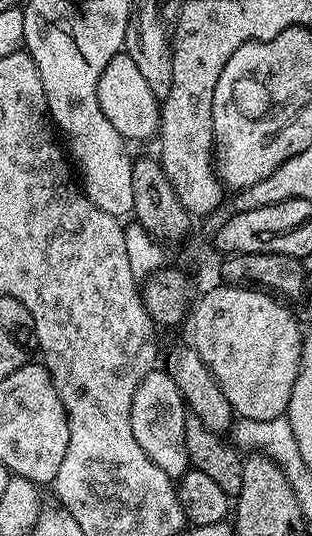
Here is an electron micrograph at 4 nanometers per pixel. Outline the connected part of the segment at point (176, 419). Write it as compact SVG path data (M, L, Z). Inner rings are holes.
M155 368L148 376L144 376L136 388L136 396L132 396L132 434L136 436L136 444L140 444L148 460L152 460L152 464L156 464L156 468L160 468L160 472L172 480L181 478L191 469L184 440L187 413L180 388L176 388L176 380L172 380L172 376L162 368Z

